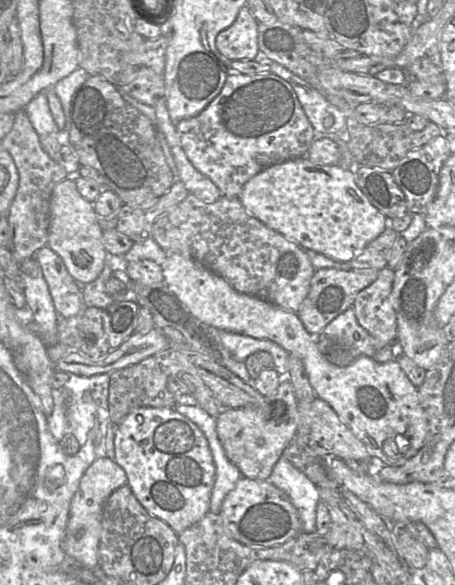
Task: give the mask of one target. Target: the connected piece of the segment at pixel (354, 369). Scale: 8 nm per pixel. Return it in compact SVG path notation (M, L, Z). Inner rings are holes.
M168 253L160 266L164 282L201 322L217 329L274 341L289 354L300 358L317 397L333 408L341 422L364 443L371 457L378 458L386 466L398 467L404 465L421 449L429 431L428 417L422 407L418 388L408 379L396 360L381 363L360 356L350 365L339 367L321 354L316 343L317 335L307 332L297 313L282 309L264 299L235 291L223 277L181 254Z

